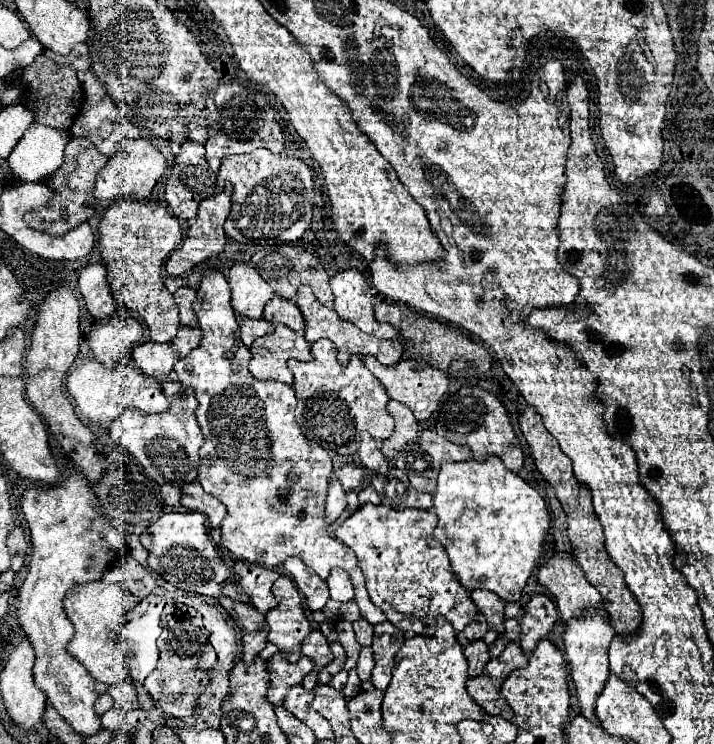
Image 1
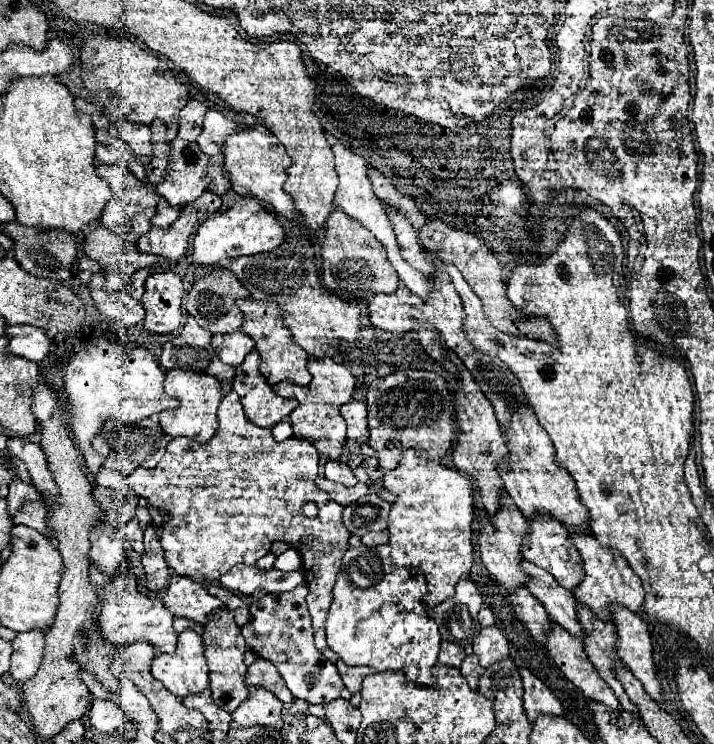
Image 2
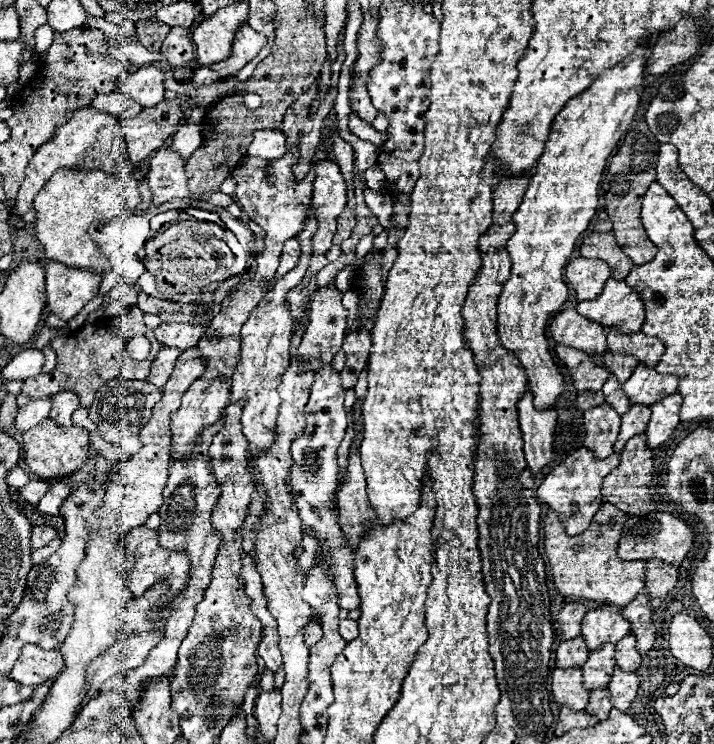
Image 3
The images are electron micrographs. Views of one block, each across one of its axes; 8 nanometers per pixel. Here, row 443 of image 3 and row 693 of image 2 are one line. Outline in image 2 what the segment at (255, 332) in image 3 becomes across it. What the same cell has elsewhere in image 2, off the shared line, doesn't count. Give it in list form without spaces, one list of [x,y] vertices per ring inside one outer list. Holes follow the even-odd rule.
[[[250,688],[248,698],[232,712],[234,726],[272,726],[280,728],[282,720],[282,702],[262,688]]]

